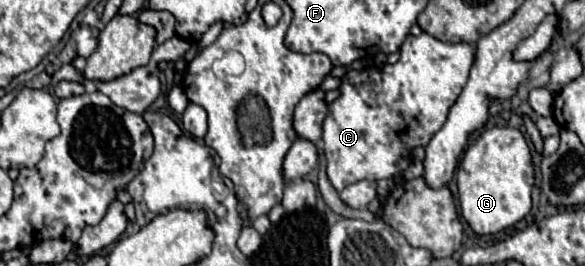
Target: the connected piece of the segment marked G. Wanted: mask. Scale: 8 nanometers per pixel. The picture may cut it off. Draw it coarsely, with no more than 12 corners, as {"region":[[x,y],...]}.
{"region":[[487,128],[457,168],[461,214],[497,234],[531,212],[525,136]]}

